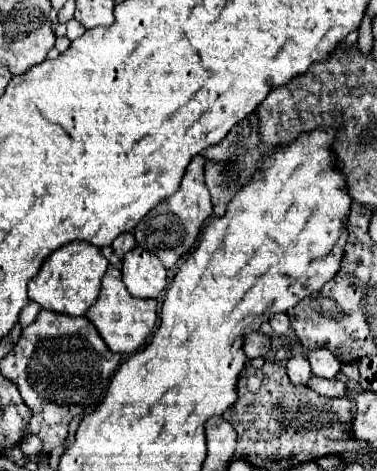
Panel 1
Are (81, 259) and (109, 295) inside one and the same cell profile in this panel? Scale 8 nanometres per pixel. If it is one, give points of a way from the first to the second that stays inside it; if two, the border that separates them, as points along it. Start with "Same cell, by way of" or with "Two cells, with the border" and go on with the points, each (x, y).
Two cells, with the border (86, 315), (90, 306), (96, 303), (100, 295), (102, 278), (107, 274), (110, 266)

